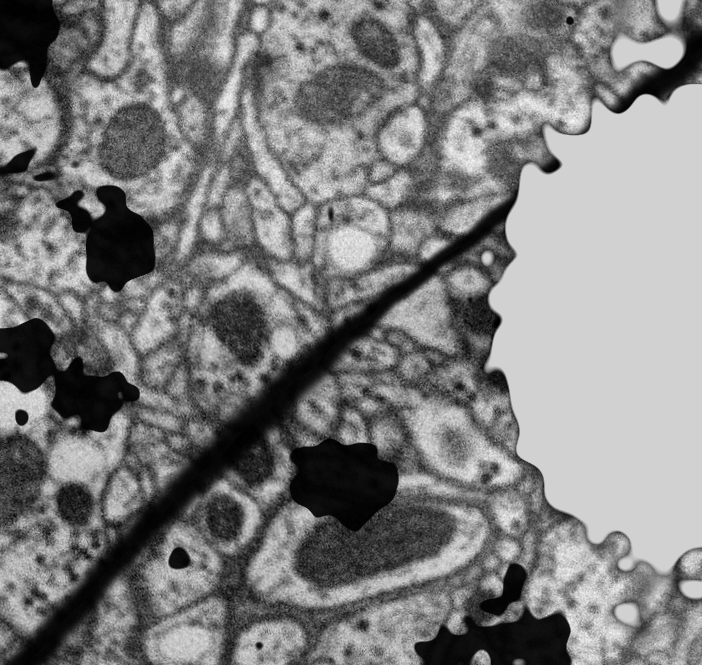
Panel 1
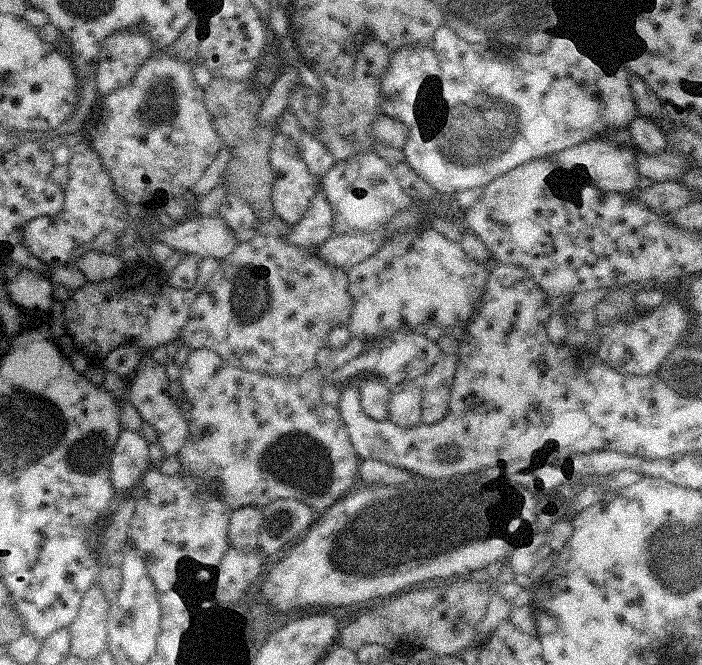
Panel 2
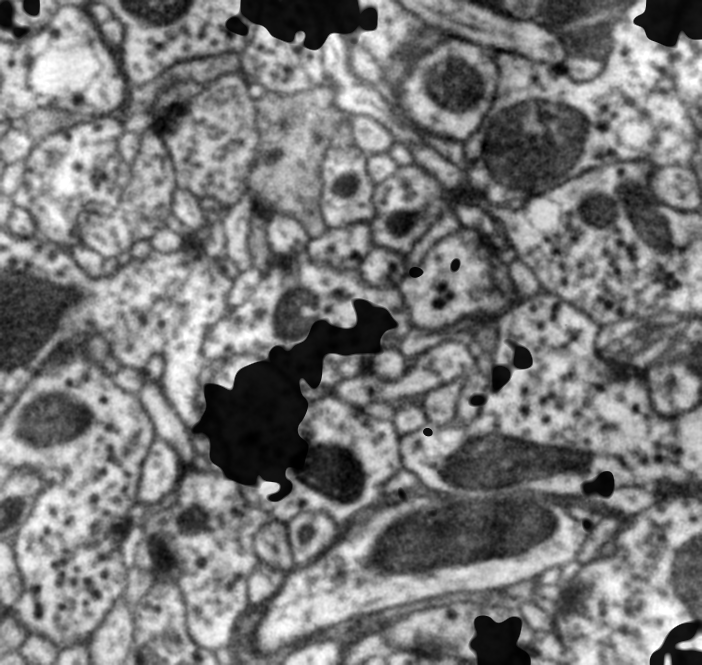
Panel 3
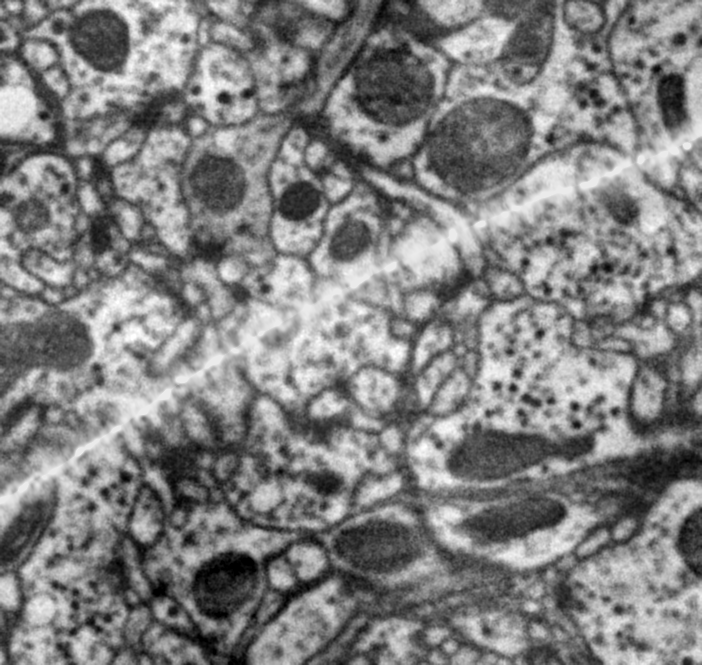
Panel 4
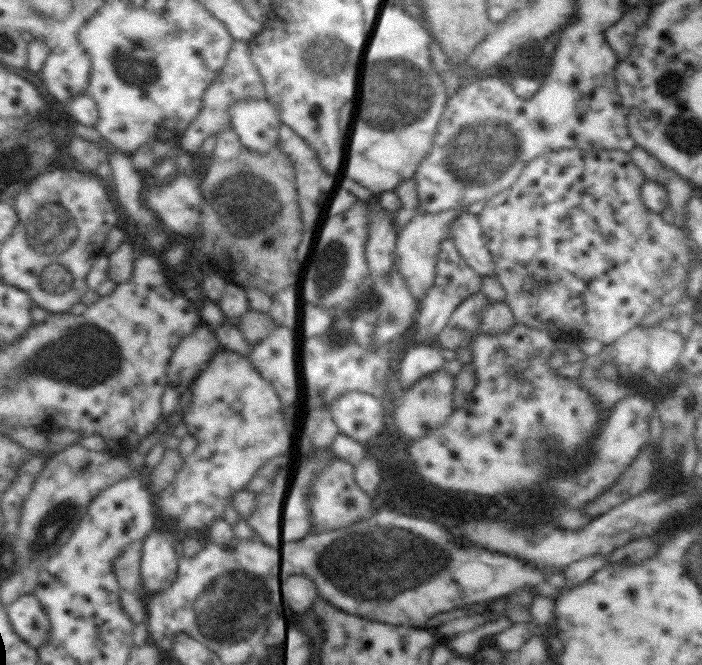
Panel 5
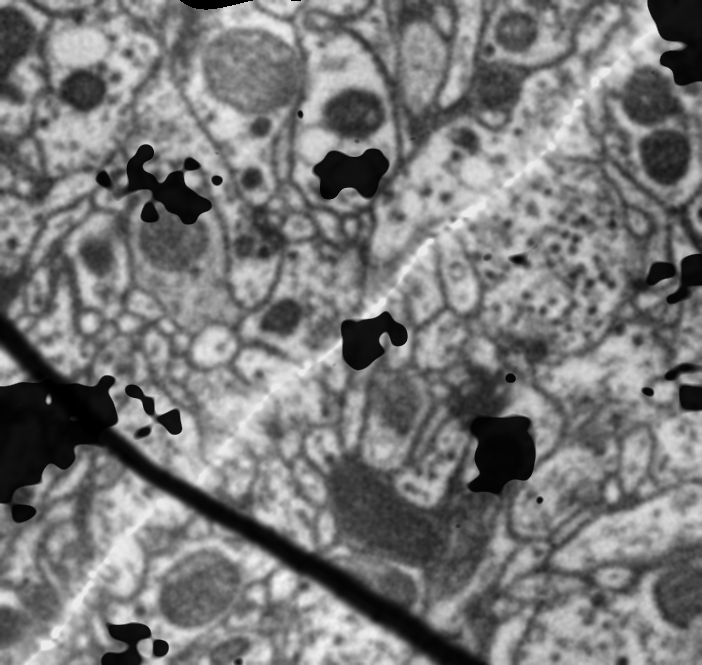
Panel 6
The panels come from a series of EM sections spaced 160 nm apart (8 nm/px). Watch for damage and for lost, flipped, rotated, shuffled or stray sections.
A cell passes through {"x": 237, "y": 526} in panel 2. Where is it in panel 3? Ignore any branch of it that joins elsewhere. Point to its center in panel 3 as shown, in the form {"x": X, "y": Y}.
{"x": 273, "y": 544}

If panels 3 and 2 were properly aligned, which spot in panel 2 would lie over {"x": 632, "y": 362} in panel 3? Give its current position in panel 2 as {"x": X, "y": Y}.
{"x": 590, "y": 344}

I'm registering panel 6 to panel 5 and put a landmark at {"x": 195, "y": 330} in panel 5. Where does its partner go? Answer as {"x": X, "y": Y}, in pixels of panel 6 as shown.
{"x": 116, "y": 359}

